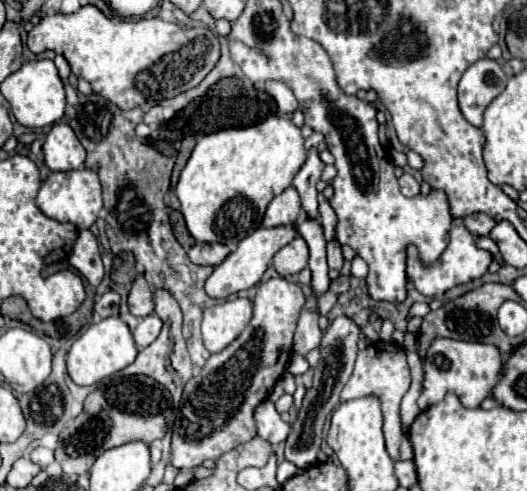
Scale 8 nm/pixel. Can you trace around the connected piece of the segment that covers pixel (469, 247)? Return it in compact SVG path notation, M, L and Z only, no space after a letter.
M456 217L454 223L452 223L452 239L450 239L448 247L430 265L430 269L426 269L426 265L420 263L418 249L414 245L408 245L408 249L406 249L406 273L408 273L408 279L414 283L416 291L420 291L422 295L428 295L428 297L440 297L440 295L444 295L448 289L452 289L456 285L468 283L472 279L480 279L488 271L490 263L492 263L492 255L488 251L476 247L476 241L474 241L472 233L464 227L464 221L460 217Z

